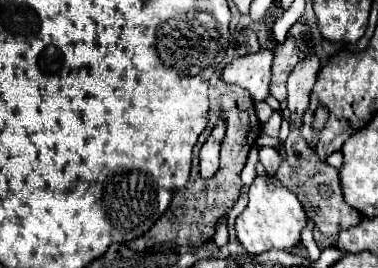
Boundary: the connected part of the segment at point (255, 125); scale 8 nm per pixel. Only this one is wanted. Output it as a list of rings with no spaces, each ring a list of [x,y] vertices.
[[[219,68],[215,70],[215,74],[209,82],[209,98],[211,98],[211,106],[209,106],[207,130],[211,130],[221,116],[227,118],[227,134],[221,144],[221,168],[209,180],[203,180],[199,176],[199,158],[197,156],[203,146],[203,140],[199,140],[193,150],[193,168],[191,168],[189,184],[185,186],[185,190],[179,190],[175,194],[175,198],[171,200],[171,206],[167,208],[163,218],[159,218],[159,222],[155,222],[155,226],[147,234],[143,234],[141,238],[137,238],[135,242],[129,244],[133,250],[151,248],[157,242],[175,242],[175,244],[185,244],[185,246],[187,244],[189,246],[205,244],[215,236],[217,222],[221,218],[229,216],[233,204],[237,202],[239,190],[243,186],[239,174],[247,162],[247,154],[249,154],[251,146],[255,144],[257,136],[261,134],[261,122],[255,114],[255,102],[253,102],[251,94],[247,90],[243,90],[241,86],[227,86],[227,82],[219,82]]]

